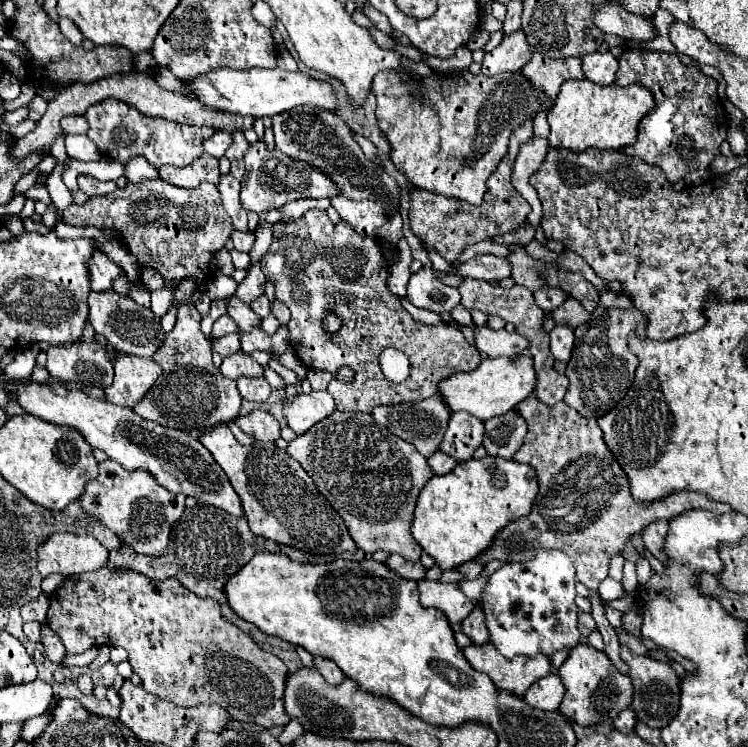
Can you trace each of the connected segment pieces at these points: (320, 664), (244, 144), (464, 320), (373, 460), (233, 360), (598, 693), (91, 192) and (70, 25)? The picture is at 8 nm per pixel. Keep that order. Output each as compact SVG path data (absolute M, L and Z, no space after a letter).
M316 656L314 658L314 666L316 666L316 670L324 676L324 680L328 682L328 684L340 684L342 682L342 678L344 678L344 674L342 674L342 670L332 662L332 660L328 660L328 658L320 658L320 656Z
M236 130L236 132L232 132L232 144L230 144L230 148L226 150L226 158L228 158L228 160L242 158L244 152L246 152L246 148L248 148L248 140L244 138L242 132Z
M460 304L460 306L456 306L452 312L452 318L458 322L458 324L466 324L466 326L474 326L474 322L472 322L472 318L470 318L470 312Z
M336 410L330 418L296 436L286 452L300 462L320 494L342 516L360 550L384 550L412 562L420 560L422 548L410 534L410 522L414 520L418 494L434 476L434 470L410 442L390 434L386 426L378 426L372 414Z
M232 352L224 358L220 372L228 378L238 378L238 376L262 376L262 366L250 358L246 352Z
M588 644L574 646L574 650L570 650L568 660L558 668L558 676L566 686L566 698L560 704L560 712L582 726L592 726L600 720L612 720L620 710L632 704L630 678L626 674L620 674L604 652Z
M78 176L78 186L84 194L88 196L100 196L100 194L110 194L114 192L118 186L114 182L100 182L92 176Z
M59 18L58 24L61 32L74 44L75 46L80 46L84 39L82 33L75 26L75 24L68 18Z

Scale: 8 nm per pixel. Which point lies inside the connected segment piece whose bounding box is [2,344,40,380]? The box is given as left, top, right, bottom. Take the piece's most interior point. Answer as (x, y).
(22, 367)

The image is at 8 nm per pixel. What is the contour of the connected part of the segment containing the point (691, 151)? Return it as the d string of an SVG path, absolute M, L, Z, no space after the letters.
M632 48L620 56L618 64L616 84L628 86L630 82L636 82L654 94L654 108L642 118L638 140L624 148L624 152L660 166L672 184L692 170L708 168L720 154L718 148L728 134L728 118L716 94L716 80L702 74L696 66L686 66L678 54L668 52L642 52Z

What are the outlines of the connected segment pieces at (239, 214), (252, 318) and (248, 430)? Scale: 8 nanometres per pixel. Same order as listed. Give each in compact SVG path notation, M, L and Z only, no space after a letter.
M224 174L224 176L220 176L218 190L222 196L222 206L228 212L228 216L232 218L234 228L246 232L248 220L246 220L246 210L242 210L242 202L240 202L240 182L232 174Z
M232 298L232 300L230 300L230 304L228 304L228 314L230 314L230 318L236 322L236 326L238 326L238 330L240 330L242 334L246 334L246 332L250 332L250 330L254 330L254 328L260 328L260 324L262 324L262 318L260 318L248 304L244 304L244 302L238 300L238 298Z
M252 410L246 416L238 416L234 422L244 434L254 436L260 442L274 442L280 438L278 420L266 410Z

